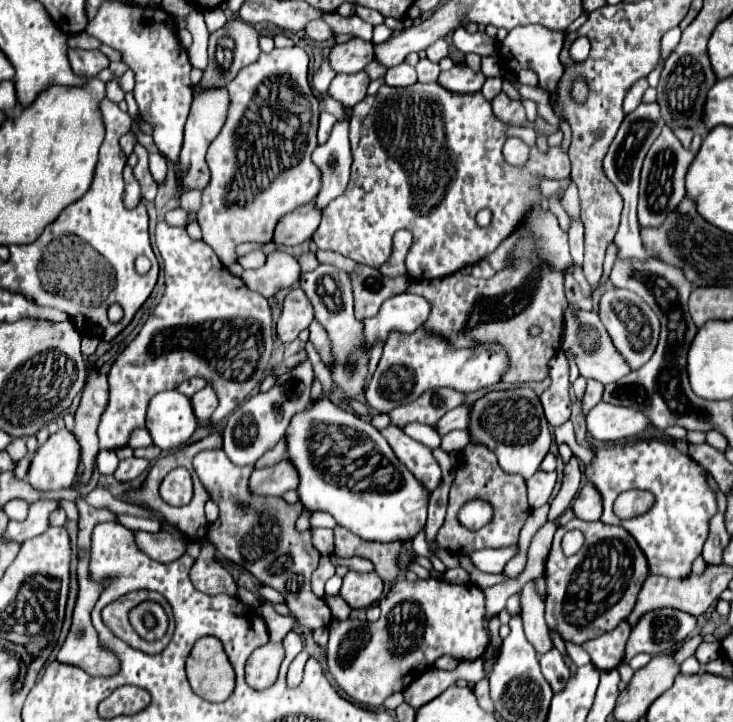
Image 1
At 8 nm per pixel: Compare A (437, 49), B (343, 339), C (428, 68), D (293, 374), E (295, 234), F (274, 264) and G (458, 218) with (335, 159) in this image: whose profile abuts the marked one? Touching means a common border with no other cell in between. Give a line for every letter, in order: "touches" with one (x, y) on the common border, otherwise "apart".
A: apart
B: apart
C: apart
D: apart
E: touches (316, 208)
F: apart
G: touches (348, 181)

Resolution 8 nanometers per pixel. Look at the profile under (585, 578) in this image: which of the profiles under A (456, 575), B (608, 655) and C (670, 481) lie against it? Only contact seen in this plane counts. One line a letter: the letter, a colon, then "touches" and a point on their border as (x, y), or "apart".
A: apart
B: touches (603, 632)
C: touches (632, 538)

